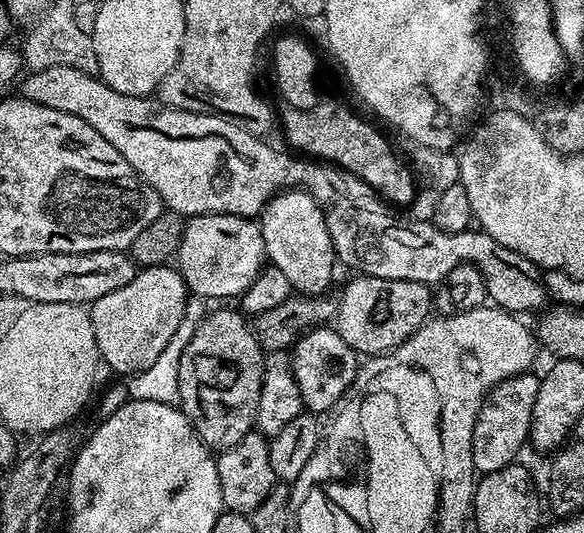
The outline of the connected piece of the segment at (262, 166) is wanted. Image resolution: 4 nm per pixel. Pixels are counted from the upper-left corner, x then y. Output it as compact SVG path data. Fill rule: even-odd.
M49 66L45 70L28 71L22 77L22 84L22 99L32 100L41 106L49 106L53 110L61 110L65 114L73 114L77 118L87 120L89 126L93 126L93 130L97 130L97 134L101 134L101 138L105 138L105 142L109 142L109 146L113 146L113 150L117 150L121 158L125 158L125 162L133 166L135 173L163 199L164 205L184 217L220 212L230 216L255 218L280 192L306 190L319 203L325 214L325 226L333 238L338 263L342 267L344 264L345 267L352 268L352 273L412 280L435 286L458 264L474 264L484 279L490 303L494 307L512 314L535 311L538 313L544 307L545 289L540 269L536 268L533 262L529 262L529 258L501 246L501 242L493 239L488 232L478 230L449 234L440 230L430 219L398 220L387 212L362 208L358 199L347 198L345 194L341 194L334 181L329 179L331 168L326 163L300 158L290 151L278 152L263 141L266 139L247 131L243 125L236 124L233 120L227 120L223 116L210 116L204 112L186 112L180 108L170 108L155 98L122 96L92 73L77 70L73 66Z

